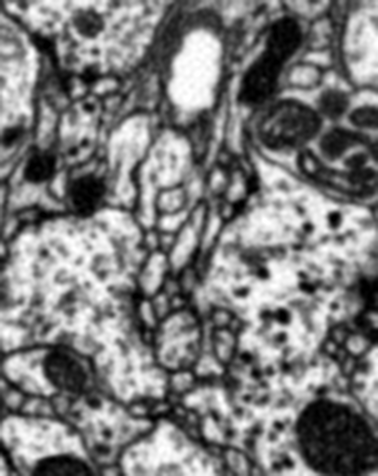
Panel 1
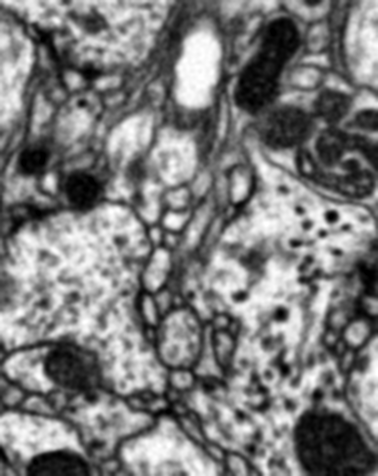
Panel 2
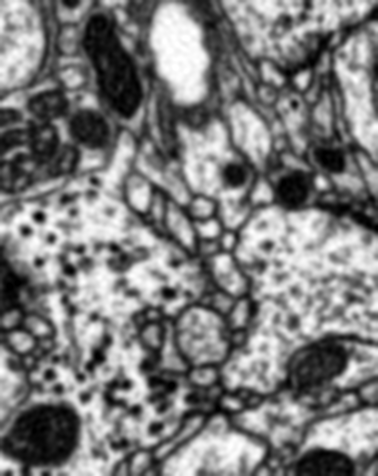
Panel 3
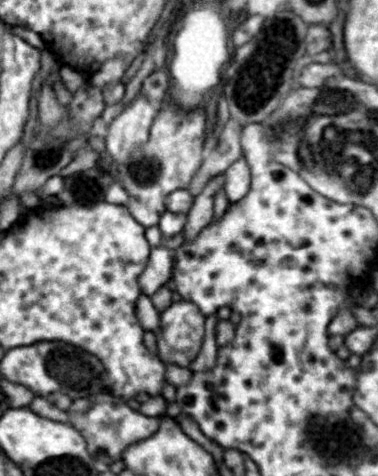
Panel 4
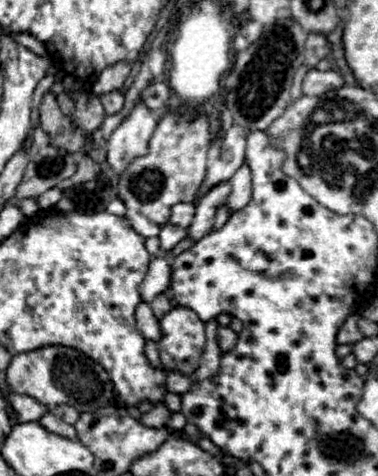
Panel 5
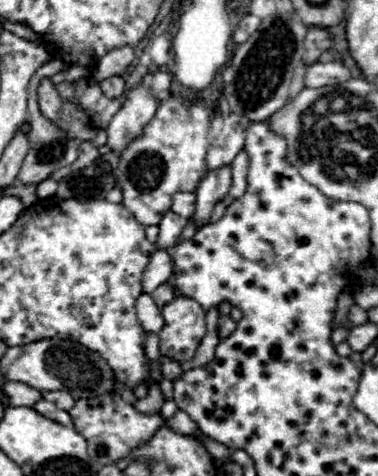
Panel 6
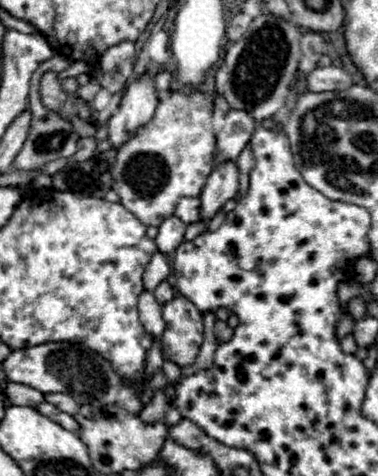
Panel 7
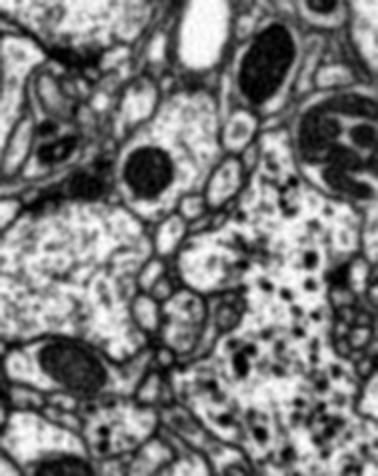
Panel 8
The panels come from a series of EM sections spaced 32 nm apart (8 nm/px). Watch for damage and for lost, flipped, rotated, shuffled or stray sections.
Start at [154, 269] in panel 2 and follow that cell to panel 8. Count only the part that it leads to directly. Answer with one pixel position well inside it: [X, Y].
[156, 270]

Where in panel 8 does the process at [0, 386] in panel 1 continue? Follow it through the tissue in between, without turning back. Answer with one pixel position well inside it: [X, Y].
[20, 397]

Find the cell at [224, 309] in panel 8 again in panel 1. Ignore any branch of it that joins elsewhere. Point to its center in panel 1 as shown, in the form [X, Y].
[225, 341]

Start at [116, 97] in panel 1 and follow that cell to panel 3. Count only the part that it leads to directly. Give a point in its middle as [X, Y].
[267, 95]

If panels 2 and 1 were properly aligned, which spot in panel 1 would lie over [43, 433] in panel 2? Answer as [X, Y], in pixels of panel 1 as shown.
[48, 436]

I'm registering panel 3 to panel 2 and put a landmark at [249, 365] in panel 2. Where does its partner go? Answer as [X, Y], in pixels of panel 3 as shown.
[124, 360]

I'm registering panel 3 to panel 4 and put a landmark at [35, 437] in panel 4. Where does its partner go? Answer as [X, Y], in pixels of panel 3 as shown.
[351, 432]

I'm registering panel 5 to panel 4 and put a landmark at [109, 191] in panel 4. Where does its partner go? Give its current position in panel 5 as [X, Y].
[110, 203]

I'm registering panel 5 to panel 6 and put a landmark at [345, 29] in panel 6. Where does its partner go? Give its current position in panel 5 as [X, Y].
[343, 37]

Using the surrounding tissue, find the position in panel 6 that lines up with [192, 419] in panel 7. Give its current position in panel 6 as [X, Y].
[186, 411]

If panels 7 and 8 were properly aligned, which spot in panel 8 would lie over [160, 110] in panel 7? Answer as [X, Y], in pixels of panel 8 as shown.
[161, 111]

